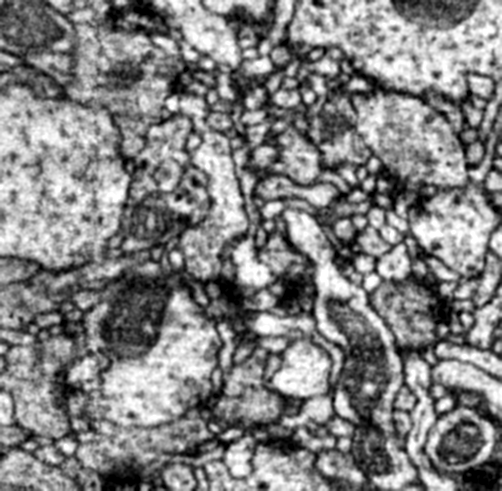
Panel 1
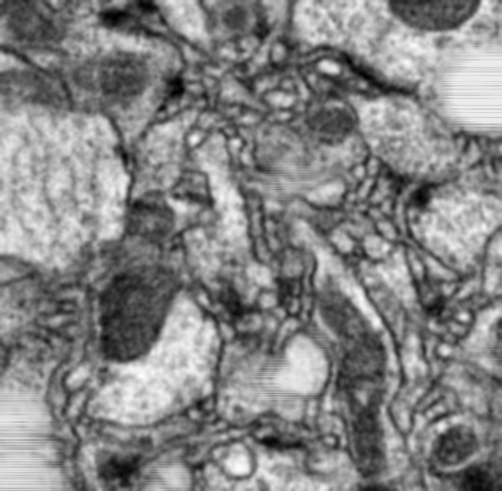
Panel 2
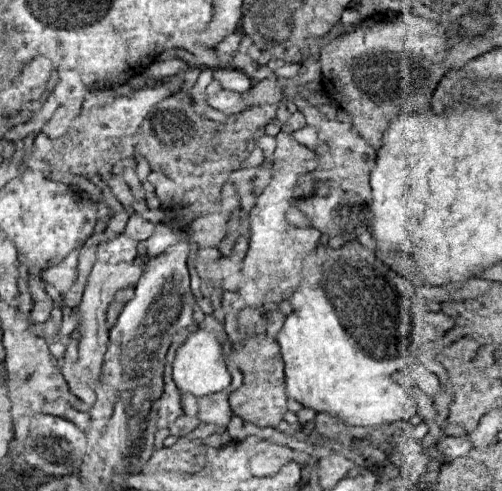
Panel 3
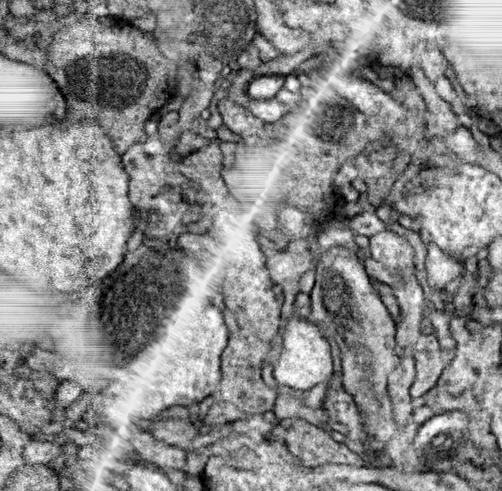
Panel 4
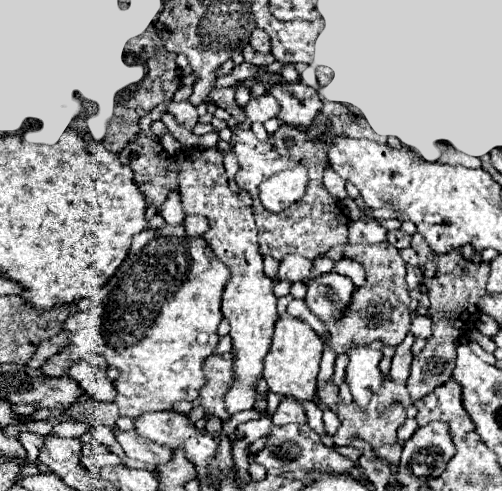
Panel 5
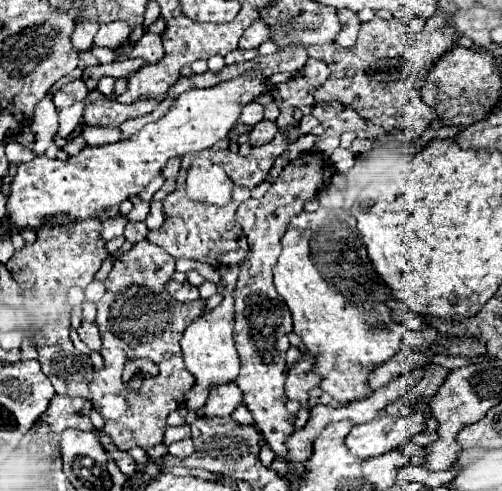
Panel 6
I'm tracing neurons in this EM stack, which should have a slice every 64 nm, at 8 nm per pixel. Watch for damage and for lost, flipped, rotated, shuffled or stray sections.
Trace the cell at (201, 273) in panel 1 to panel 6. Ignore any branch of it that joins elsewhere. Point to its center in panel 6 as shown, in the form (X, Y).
(261, 321)

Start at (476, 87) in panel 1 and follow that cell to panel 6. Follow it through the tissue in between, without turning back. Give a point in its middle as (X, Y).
(81, 40)

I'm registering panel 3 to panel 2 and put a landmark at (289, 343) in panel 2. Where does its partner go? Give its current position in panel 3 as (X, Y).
(212, 343)

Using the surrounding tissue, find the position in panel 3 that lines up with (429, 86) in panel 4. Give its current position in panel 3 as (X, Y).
(76, 92)

